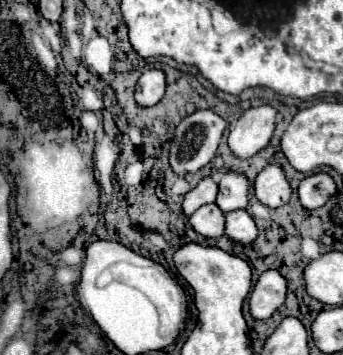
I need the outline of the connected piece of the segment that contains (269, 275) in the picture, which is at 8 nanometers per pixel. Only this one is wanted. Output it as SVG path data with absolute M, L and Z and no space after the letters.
M266 270L248 296L254 320L268 320L286 300L286 280L278 270Z

